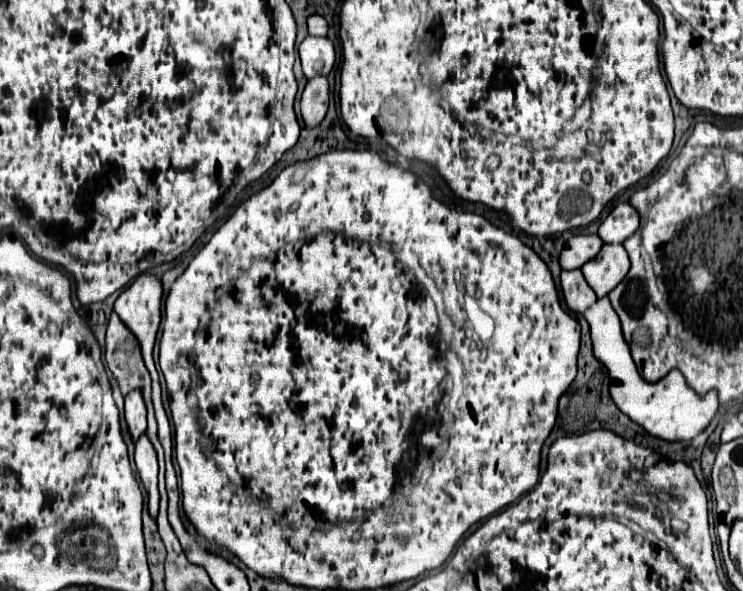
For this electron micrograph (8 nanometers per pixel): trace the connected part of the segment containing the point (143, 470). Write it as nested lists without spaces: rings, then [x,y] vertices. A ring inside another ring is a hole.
[[[142,435],[136,443],[136,455],[134,455],[138,475],[144,483],[144,489],[148,491],[148,515],[152,519],[158,517],[158,503],[160,503],[160,493],[158,493],[158,461],[156,461],[156,451],[152,443],[148,441],[146,435]]]

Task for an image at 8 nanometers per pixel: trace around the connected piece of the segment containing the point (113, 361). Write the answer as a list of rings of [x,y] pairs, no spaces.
[[[112,313],[106,331],[106,365],[118,381],[122,395],[128,395],[134,389],[142,389],[148,413],[152,415],[148,369],[144,367],[138,341],[132,337],[126,325],[122,325],[116,313]]]

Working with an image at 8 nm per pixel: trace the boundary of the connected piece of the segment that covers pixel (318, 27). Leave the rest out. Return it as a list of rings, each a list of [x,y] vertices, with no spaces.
[[[322,15],[308,17],[308,33],[318,35],[318,37],[326,37],[328,35],[328,21]]]

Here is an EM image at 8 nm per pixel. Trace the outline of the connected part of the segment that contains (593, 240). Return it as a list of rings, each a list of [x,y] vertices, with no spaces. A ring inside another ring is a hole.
[[[596,233],[594,235],[572,235],[560,253],[560,267],[580,269],[586,261],[598,255],[602,245],[604,241]]]

